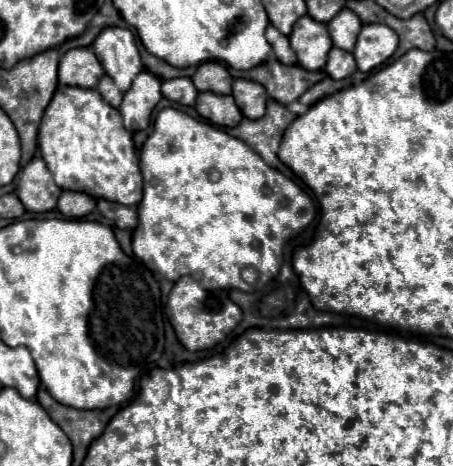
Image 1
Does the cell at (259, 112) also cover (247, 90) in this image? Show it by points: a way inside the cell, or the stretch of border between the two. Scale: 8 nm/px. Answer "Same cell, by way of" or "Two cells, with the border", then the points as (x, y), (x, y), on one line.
Same cell, by way of (250, 101)

